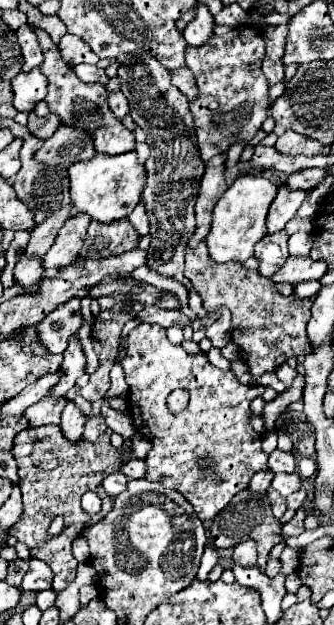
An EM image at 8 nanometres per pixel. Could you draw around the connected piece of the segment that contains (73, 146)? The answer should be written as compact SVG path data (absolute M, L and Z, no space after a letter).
M61 125L51 139L43 143L43 147L35 153L37 161L43 161L45 165L61 165L71 167L77 161L93 159L97 155L93 137L83 131L69 125Z

